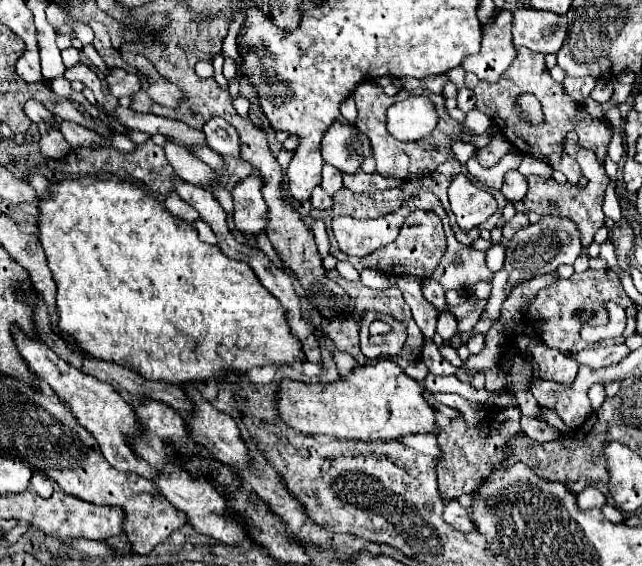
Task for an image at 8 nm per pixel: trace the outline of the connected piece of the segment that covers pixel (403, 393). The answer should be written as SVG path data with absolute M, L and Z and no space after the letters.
M395 361L355 367L355 371L333 385L309 385L283 381L279 391L279 415L295 431L311 435L333 435L353 441L399 441L405 435L435 433L437 411L423 397L425 387L411 379Z

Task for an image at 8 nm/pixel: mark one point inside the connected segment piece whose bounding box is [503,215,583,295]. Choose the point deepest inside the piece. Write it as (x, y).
(539, 248)

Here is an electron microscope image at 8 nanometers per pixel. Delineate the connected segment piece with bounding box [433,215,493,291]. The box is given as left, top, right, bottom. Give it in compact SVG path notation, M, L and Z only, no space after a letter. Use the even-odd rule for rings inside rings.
M441 215L441 219L443 219L445 233L447 233L447 249L445 249L441 263L435 269L433 279L439 281L443 289L455 289L455 291L469 291L475 281L491 279L493 273L485 265L483 251L475 251L471 247L449 249L449 221L447 221L447 215ZM457 255L463 259L463 263L459 267L451 265Z

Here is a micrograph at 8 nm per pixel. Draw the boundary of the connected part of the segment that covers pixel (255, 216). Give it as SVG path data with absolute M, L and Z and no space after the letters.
M249 175L241 179L231 191L235 203L235 227L245 237L261 235L267 229L269 215L261 191L263 179L259 175Z

